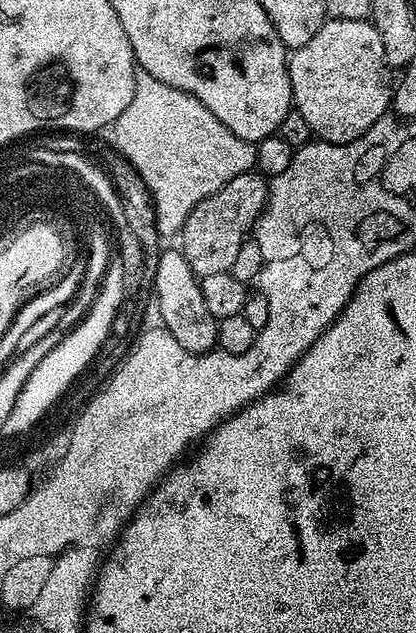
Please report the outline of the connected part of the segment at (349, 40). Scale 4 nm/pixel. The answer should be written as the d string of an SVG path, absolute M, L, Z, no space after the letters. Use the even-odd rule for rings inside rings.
M330 18L304 48L289 55L288 65L293 109L304 116L315 139L337 146L351 142L391 109L392 68L386 63L380 32L369 20Z

